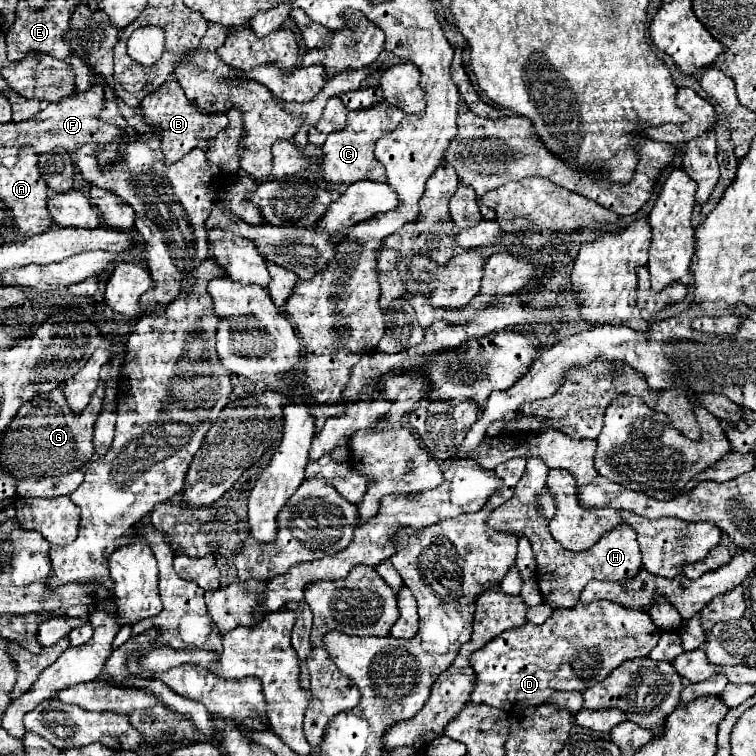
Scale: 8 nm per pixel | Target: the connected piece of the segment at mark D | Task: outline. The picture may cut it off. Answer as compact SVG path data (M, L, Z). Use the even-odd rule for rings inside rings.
M613 601L577 603L569 611L553 611L543 625L521 625L503 631L471 655L469 663L477 677L471 701L517 711L541 705L557 691L583 693L611 675L621 663L647 657L659 637L661 631L647 613L621 607Z

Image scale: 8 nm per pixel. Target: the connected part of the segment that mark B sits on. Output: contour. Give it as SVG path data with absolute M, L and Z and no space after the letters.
M173 81L163 83L161 89L157 89L153 95L147 95L141 101L141 109L143 109L145 123L153 127L157 137L161 137L161 151L165 155L163 159L165 165L179 161L185 153L199 147L201 141L215 139L217 133L227 127L227 115L205 115L197 111L189 101L185 101L185 93Z

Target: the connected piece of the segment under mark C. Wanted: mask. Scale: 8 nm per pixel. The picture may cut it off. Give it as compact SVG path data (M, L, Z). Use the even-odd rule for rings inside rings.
M377 103L371 109L363 109L363 111L349 111L347 115L347 127L343 131L337 131L333 135L327 137L325 145L323 145L323 161L321 161L321 177L329 183L337 183L337 185L351 185L357 181L379 181L385 183L387 175L385 175L385 167L381 167L381 163L375 159L373 149L375 143L381 135L385 135L387 131L393 131L393 127L397 127L397 123L405 117L405 113L397 107L393 107L391 103Z

